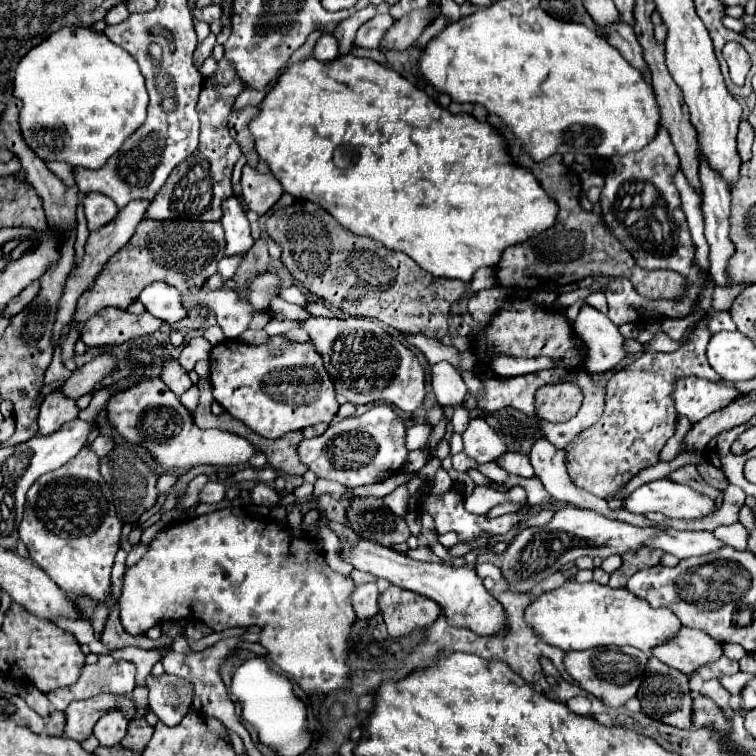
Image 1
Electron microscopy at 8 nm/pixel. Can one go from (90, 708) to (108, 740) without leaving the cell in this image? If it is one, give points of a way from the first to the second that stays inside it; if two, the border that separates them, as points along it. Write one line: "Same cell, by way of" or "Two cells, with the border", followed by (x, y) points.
Two cells, with the border (93, 735), (96, 722), (112, 708), (119, 708), (130, 719)

